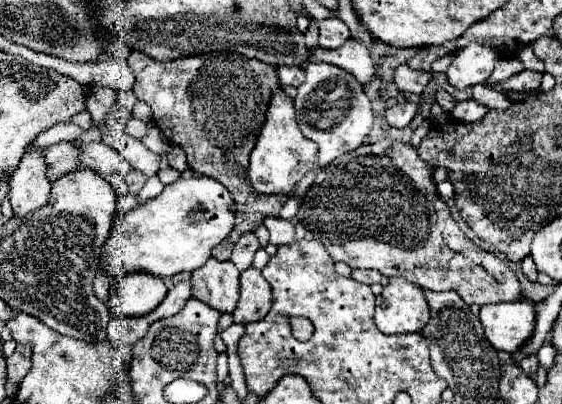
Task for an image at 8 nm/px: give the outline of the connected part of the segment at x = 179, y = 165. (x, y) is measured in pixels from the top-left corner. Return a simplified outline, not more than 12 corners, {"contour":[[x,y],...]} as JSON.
{"contour":[[170,147],[168,165],[186,171],[186,155],[180,147]]}

